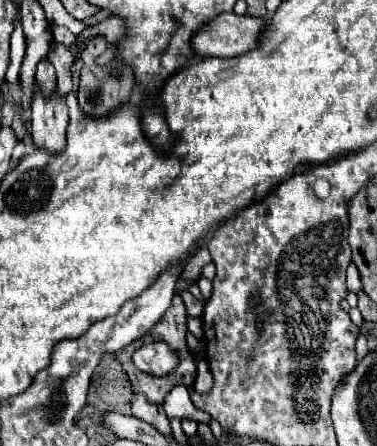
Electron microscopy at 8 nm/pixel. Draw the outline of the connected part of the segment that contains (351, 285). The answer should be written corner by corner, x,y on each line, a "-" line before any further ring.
353,262
347,268
347,288
349,288
349,292
359,292
361,290
359,270
357,270
357,266
353,266

